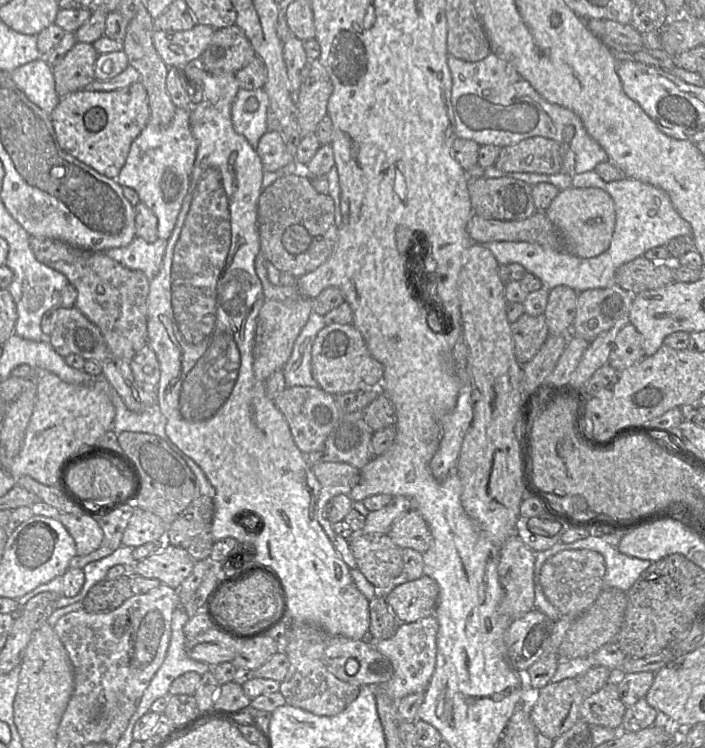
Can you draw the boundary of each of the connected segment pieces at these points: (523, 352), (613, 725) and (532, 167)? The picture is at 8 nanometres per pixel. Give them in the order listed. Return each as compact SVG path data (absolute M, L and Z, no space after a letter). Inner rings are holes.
M525 312L511 323L511 333L514 353L521 365L534 357L549 335L543 314L531 316Z
M615 678L583 700L580 719L590 726L620 730L626 709L620 699Z
M534 136L500 149L494 167L506 172L555 174L561 171L558 143Z

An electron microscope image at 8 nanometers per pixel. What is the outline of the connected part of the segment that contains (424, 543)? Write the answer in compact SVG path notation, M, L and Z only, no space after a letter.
M415 509L397 518L388 536L401 549L411 548L422 554L432 544L430 529L421 514Z

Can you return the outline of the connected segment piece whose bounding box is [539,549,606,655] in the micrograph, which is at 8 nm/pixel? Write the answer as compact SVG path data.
M564 550L549 558L542 566L539 581L549 602L560 612L562 618L554 623L549 640L549 653L557 653L573 624L598 598L604 589L603 578L606 572L604 557L592 550Z

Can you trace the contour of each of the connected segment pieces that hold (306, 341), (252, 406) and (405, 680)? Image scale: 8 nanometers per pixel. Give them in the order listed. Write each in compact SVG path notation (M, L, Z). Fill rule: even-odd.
M312 310L309 319L298 335L282 371L286 387L317 387L312 376L312 346L319 331L326 326L323 316Z
M206 71L202 101L197 105L193 105L191 110L191 130L198 144L192 178L176 225L168 239L160 270L149 281L147 298L147 344L155 352L160 366L160 378L156 386L158 406L166 418L165 432L169 439L193 459L215 489L212 519L212 535L215 542L225 538L234 538L239 543L239 549L244 548L243 552L249 560L268 565L279 575L287 594L289 619L318 626L331 636L344 636L352 640L366 640L370 627L370 601L355 585L350 573L351 569L342 560L319 524L316 515L316 505L320 495L320 484L311 467L307 464L306 455L296 446L283 414L275 406L274 401L267 397L264 382L259 381L253 372L253 344L256 321L265 301L262 283L255 270L255 258L261 251L258 228L258 200L263 191L264 168L256 149L250 145L244 136L237 133L233 126L231 108L240 89L235 73L209 73Z
M434 615L412 623L401 623L395 634L388 639L371 639L372 644L392 663L394 673L390 680L375 687L394 701L415 693L425 691L436 667L438 621Z

